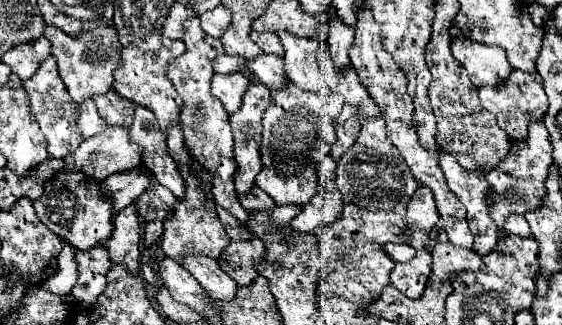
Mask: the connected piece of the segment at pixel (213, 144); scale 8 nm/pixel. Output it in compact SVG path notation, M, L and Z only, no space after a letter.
M189 18L183 28L183 42L187 50L169 60L167 66L167 78L173 82L177 94L183 100L181 108L181 130L183 130L183 140L189 156L197 160L211 176L213 176L213 200L217 206L229 210L239 222L247 222L249 218L247 210L239 206L235 186L233 186L233 174L237 170L235 160L233 160L233 134L229 128L229 114L225 112L223 104L211 94L211 78L213 78L213 64L211 60L223 52L223 46L217 38L211 38L203 32L199 18Z

